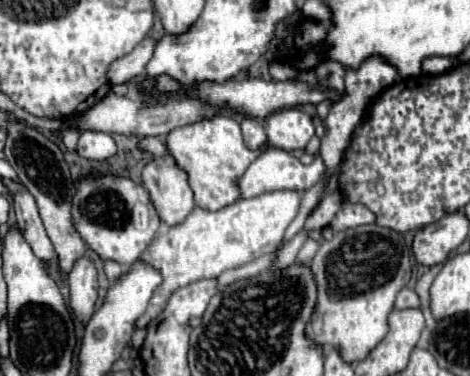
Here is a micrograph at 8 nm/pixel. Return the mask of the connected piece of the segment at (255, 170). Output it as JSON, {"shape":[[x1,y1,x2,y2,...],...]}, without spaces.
{"shape":[[268,148,262,156,258,156,258,160,254,160,254,164,250,164,250,168,246,170,246,174,240,180,240,188,242,188,242,198,252,198,264,192,276,192,276,190,308,190,312,188,320,174,324,172,324,162,320,156,316,156,316,160,312,164,302,164,296,156,292,156,286,150,278,150,278,148]]}

